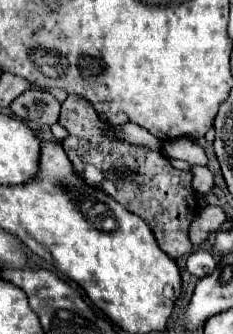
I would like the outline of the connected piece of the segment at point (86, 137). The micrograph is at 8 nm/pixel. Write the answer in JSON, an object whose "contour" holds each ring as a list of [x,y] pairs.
{"contour":[[[67,96],[61,106],[59,124],[67,130],[67,138],[61,144],[75,172],[81,176],[85,164],[97,166],[103,172],[105,180],[113,180],[113,198],[123,208],[147,222],[157,238],[157,244],[169,258],[177,260],[181,256],[189,256],[193,246],[189,242],[187,230],[193,216],[197,216],[199,212],[199,200],[195,190],[191,188],[191,172],[173,168],[169,158],[163,156],[159,150],[133,146],[119,138],[109,138],[109,124],[105,124],[97,116],[93,104],[87,102],[83,96]]]}

